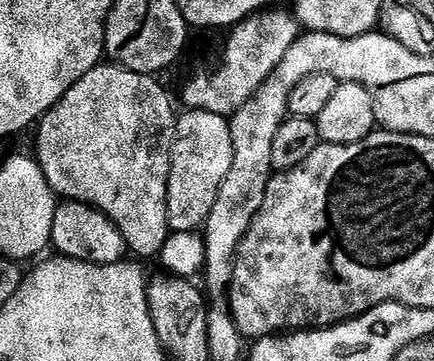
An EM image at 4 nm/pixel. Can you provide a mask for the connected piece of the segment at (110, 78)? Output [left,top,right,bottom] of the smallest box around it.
[34,63,178,257]

